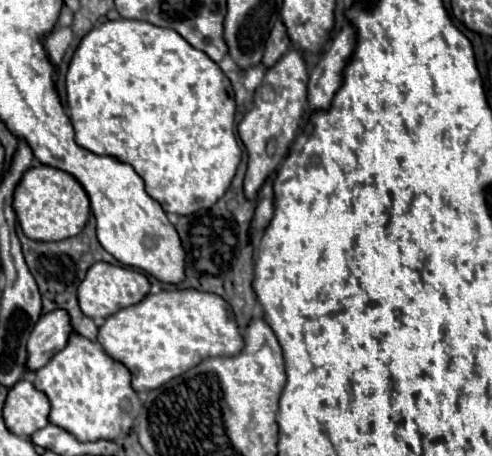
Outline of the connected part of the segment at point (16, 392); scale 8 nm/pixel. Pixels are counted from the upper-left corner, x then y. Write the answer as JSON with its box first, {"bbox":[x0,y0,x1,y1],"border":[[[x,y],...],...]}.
{"bbox":[4,379,48,437],"border":[[[20,379],[6,395],[4,423],[14,435],[30,437],[34,431],[48,425],[48,411],[48,397],[28,379]]]}

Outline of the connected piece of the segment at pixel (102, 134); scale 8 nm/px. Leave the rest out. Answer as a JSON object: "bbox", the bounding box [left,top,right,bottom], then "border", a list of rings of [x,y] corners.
{"bbox":[66,19,242,215],"border":[[[118,19],[118,21],[106,21],[100,27],[92,29],[76,49],[70,69],[66,74],[66,107],[67,114],[72,121],[72,127],[76,129],[76,143],[96,155],[108,155],[114,157],[122,163],[128,163],[134,167],[134,171],[144,179],[146,193],[154,197],[166,213],[178,213],[178,215],[192,215],[200,209],[208,209],[208,205],[214,205],[230,187],[236,169],[242,159],[242,151],[238,145],[237,138],[234,137],[234,115],[236,115],[236,101],[234,101],[234,89],[230,79],[222,73],[222,69],[204,53],[194,49],[186,39],[180,37],[174,29],[164,29],[156,27],[146,21],[128,21],[128,19]]]}

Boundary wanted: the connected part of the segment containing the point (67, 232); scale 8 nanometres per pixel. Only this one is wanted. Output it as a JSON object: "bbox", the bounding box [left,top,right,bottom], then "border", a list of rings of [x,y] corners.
{"bbox":[12,165,90,241],"border":[[[46,165],[30,167],[22,175],[14,191],[12,207],[24,235],[36,241],[62,241],[78,235],[84,229],[90,213],[90,201],[82,185],[72,175]]]}

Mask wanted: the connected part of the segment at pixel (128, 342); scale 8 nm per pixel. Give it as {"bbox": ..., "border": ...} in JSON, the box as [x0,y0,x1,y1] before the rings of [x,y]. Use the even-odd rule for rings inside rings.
{"bbox":[98,287,244,393],"border":[[[152,287],[152,295],[140,303],[110,315],[98,329],[98,343],[110,357],[128,367],[136,393],[158,389],[206,357],[236,355],[244,347],[232,307],[222,297],[194,289],[166,291],[160,287]]]}

